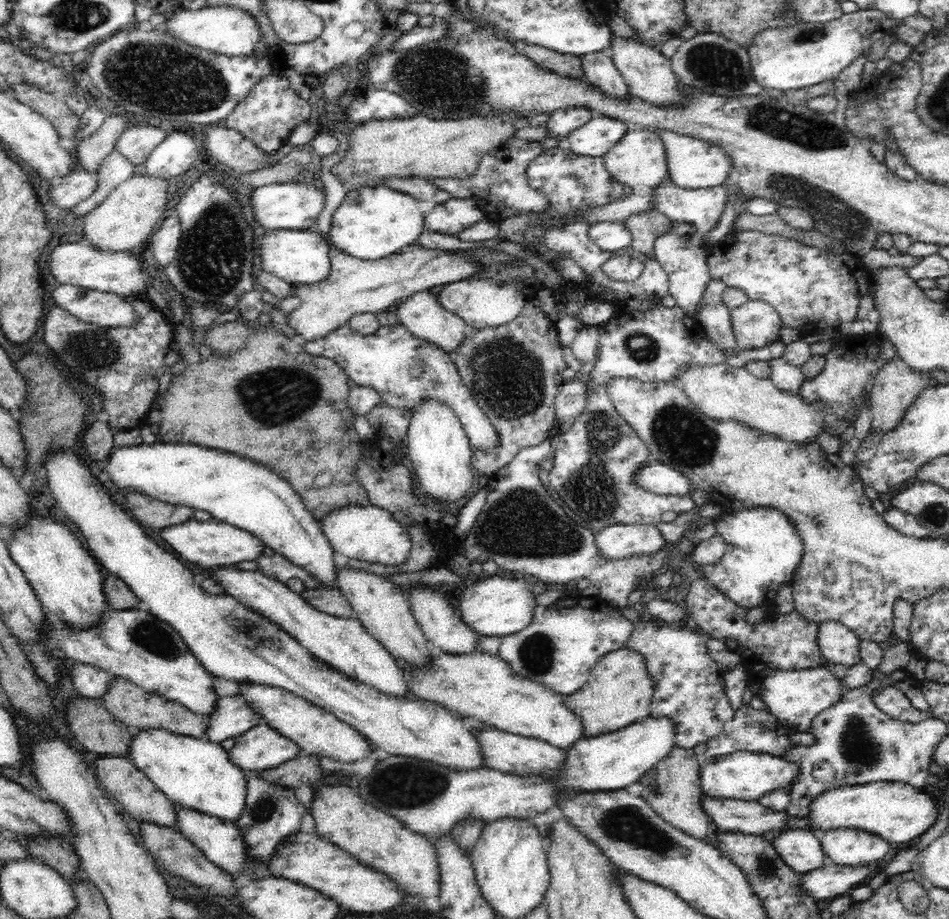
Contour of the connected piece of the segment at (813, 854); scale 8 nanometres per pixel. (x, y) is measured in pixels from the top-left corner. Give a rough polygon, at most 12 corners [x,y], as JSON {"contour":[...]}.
{"contour":[[790,830],[773,844],[802,876],[829,862],[819,832]]}

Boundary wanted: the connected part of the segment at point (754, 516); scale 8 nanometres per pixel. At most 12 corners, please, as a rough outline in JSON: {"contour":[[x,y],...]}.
{"contour":[[764,507],[726,511],[726,541],[701,577],[744,612],[792,583],[796,528]]}

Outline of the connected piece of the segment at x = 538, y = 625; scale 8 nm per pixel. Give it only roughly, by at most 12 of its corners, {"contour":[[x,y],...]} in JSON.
{"contour":[[588,586],[477,647],[565,696],[634,622]]}

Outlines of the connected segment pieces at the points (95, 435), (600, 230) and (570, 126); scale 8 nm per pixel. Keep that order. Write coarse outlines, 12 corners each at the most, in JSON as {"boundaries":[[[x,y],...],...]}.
{"boundaries":[[[97,420],[87,428],[82,447],[92,460],[108,459],[114,430]],[[626,223],[589,226],[591,241],[607,253],[630,246]],[[590,105],[554,109],[546,137],[568,137],[596,115]]]}

